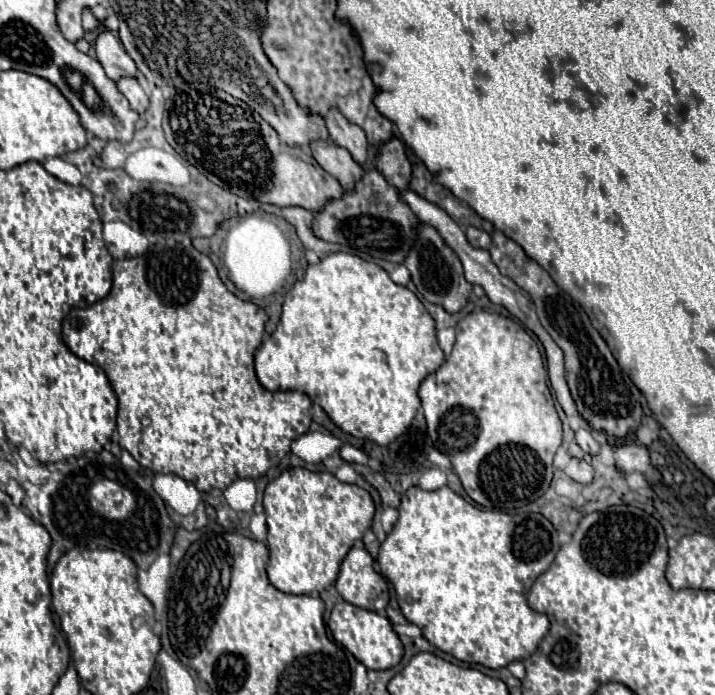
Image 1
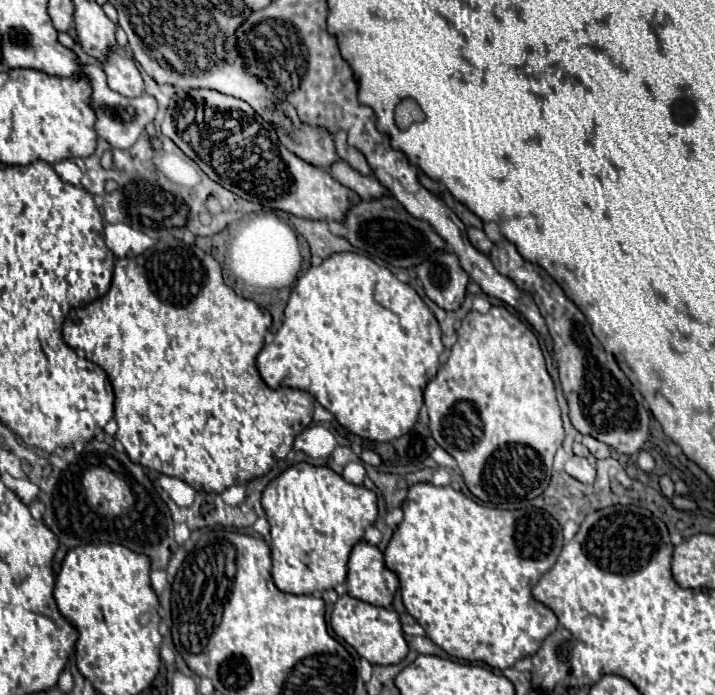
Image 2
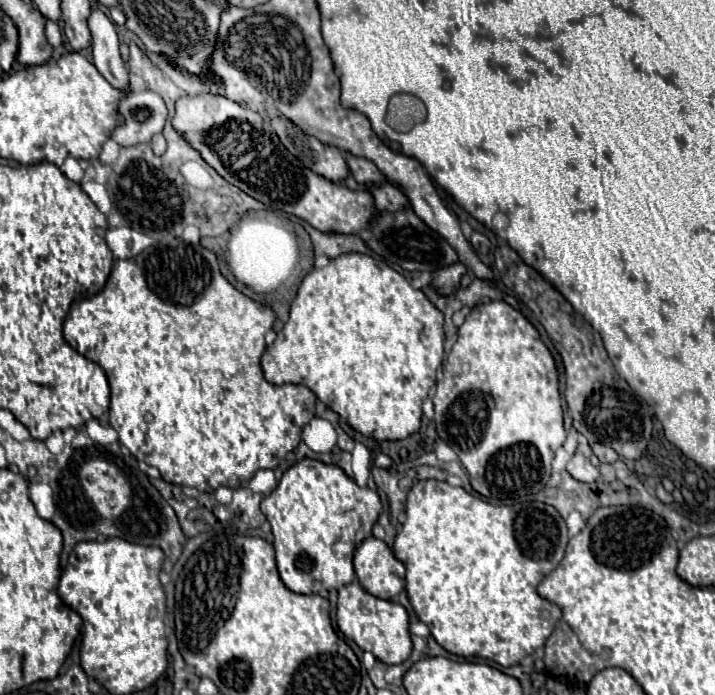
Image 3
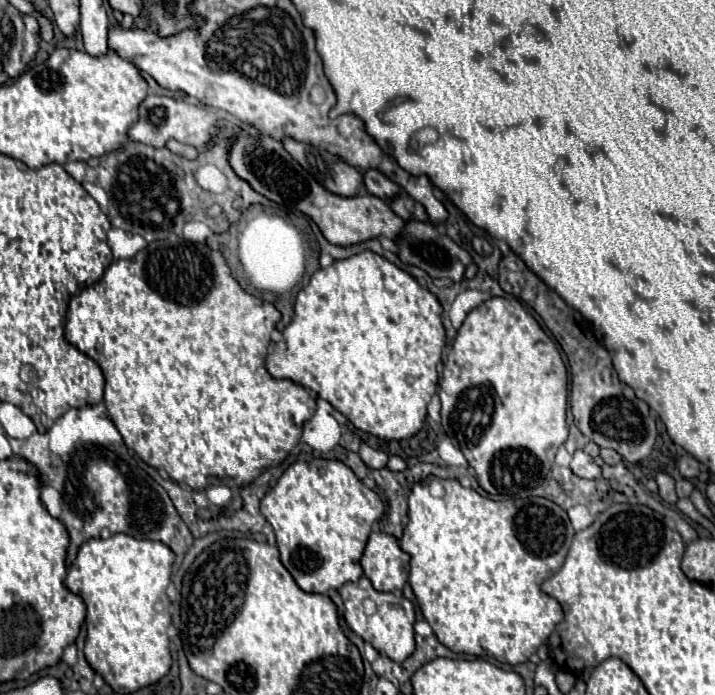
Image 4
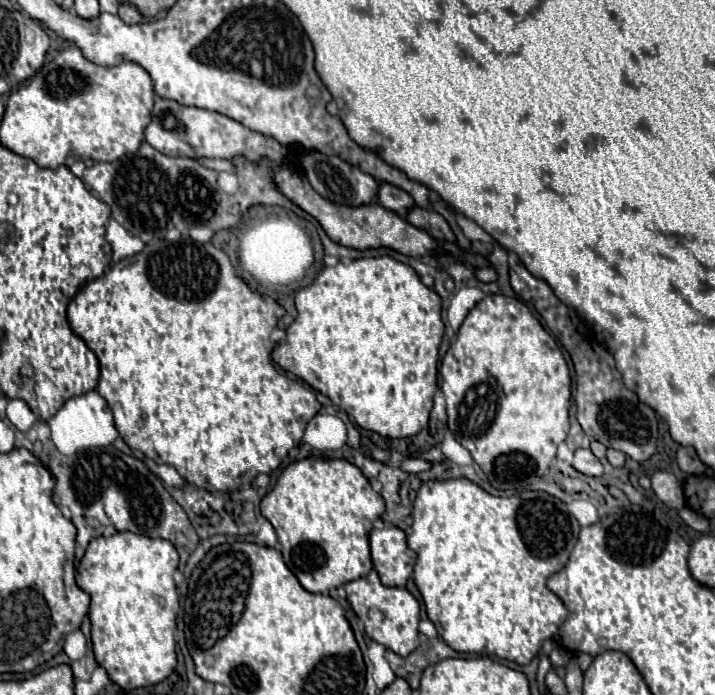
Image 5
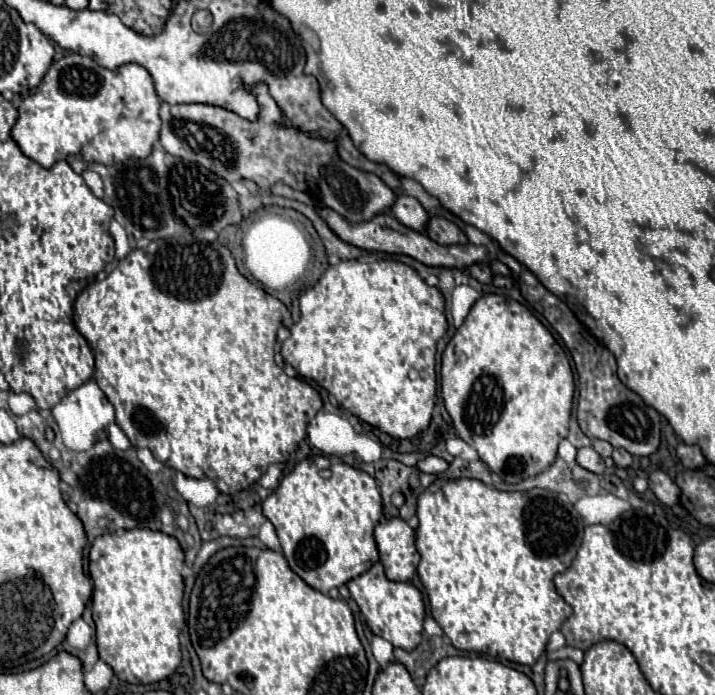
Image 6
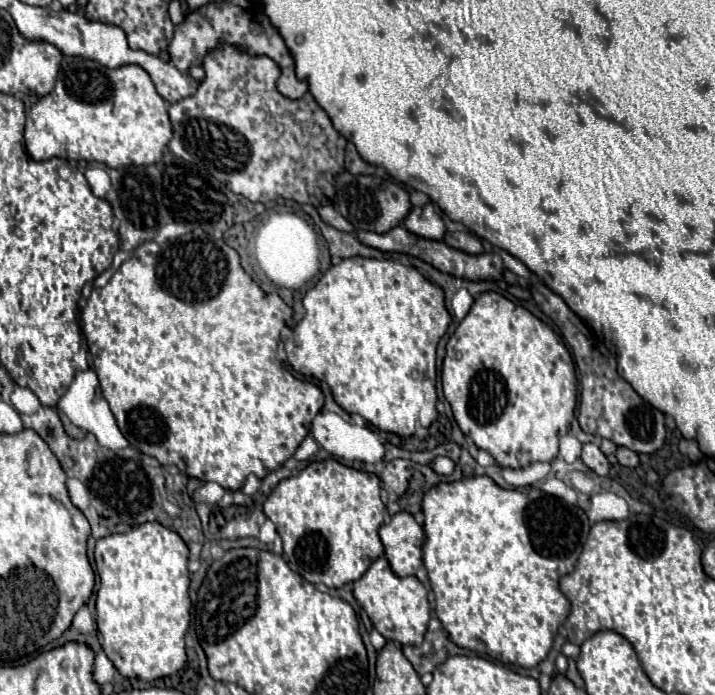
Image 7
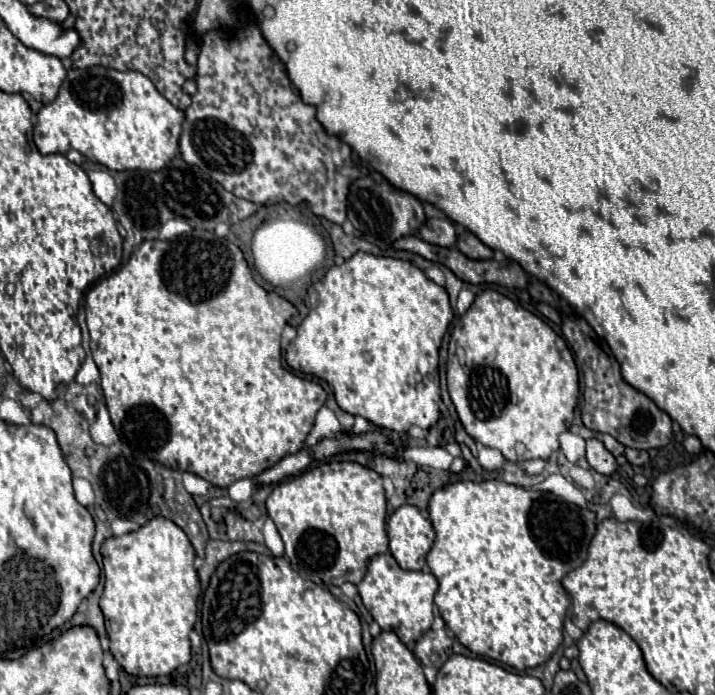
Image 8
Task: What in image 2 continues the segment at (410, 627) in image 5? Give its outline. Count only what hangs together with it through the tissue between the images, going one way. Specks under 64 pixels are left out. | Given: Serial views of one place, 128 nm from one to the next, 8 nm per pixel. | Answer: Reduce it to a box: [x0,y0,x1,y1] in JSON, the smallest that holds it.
[330,594,408,664]

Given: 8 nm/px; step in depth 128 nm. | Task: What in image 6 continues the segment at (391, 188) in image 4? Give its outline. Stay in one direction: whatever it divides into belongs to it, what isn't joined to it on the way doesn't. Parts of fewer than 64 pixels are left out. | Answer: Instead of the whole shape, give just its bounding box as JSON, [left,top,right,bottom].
[390,194,428,232]

